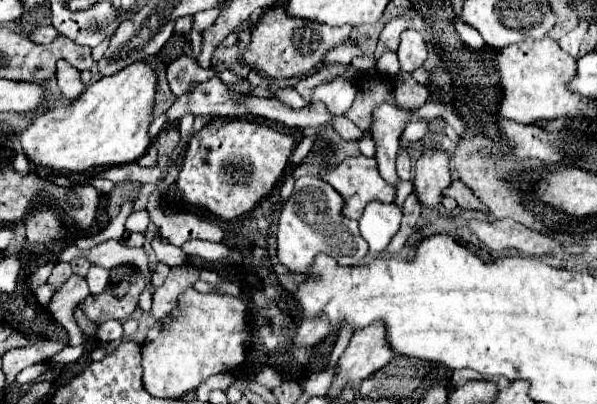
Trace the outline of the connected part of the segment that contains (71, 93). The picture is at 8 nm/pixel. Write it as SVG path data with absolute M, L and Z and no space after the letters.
M58 62L58 72L56 72L56 78L58 78L58 88L62 90L62 94L70 100L76 100L78 94L84 90L84 84L80 80L80 70L72 68L70 64L66 62Z

